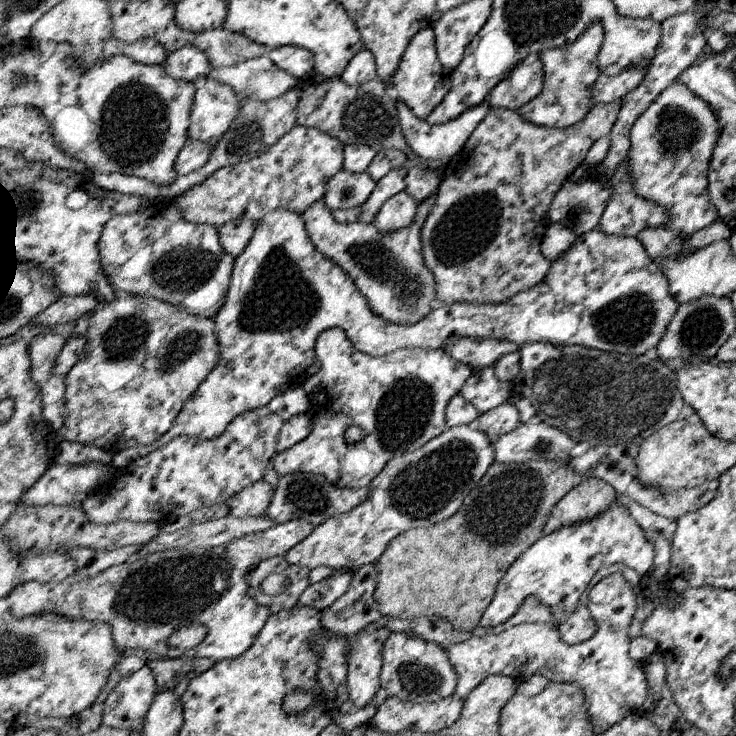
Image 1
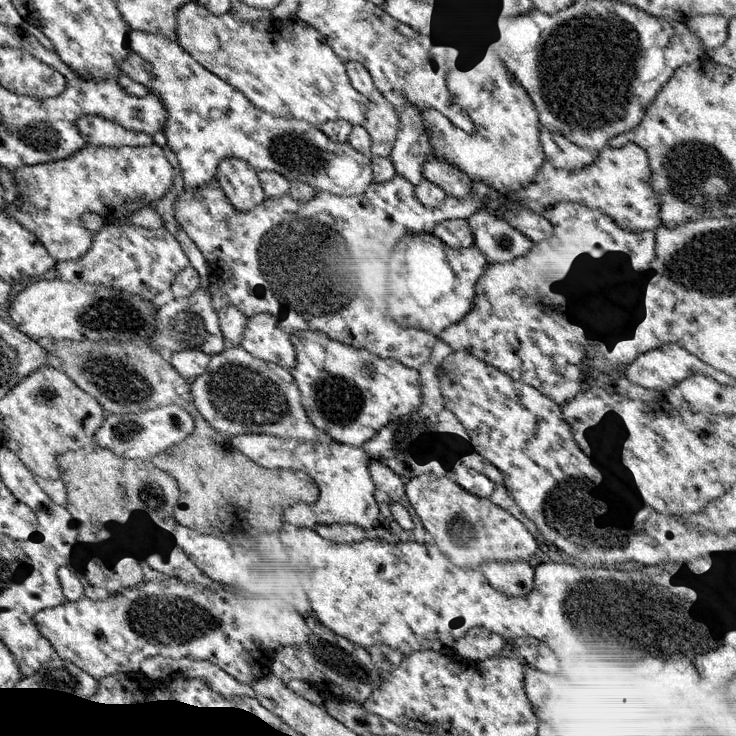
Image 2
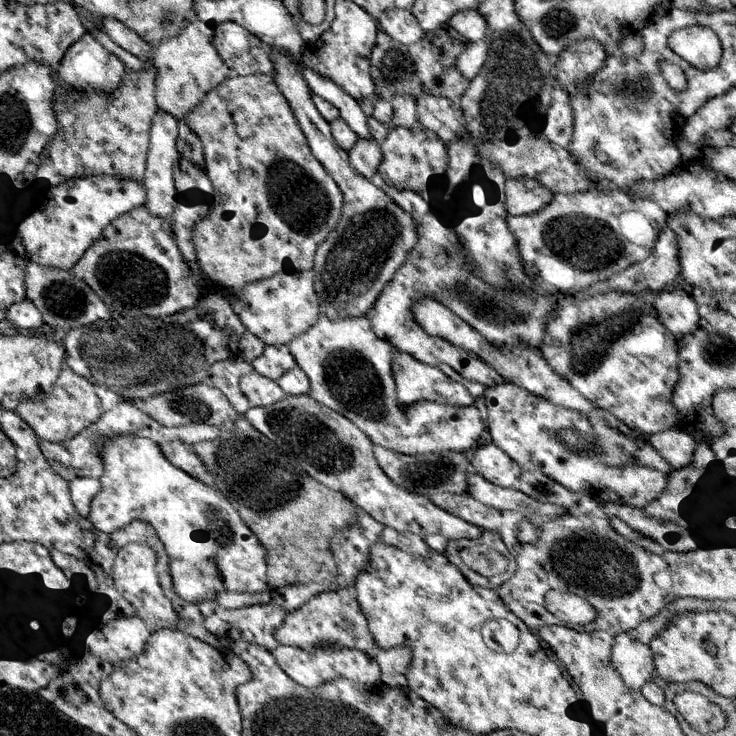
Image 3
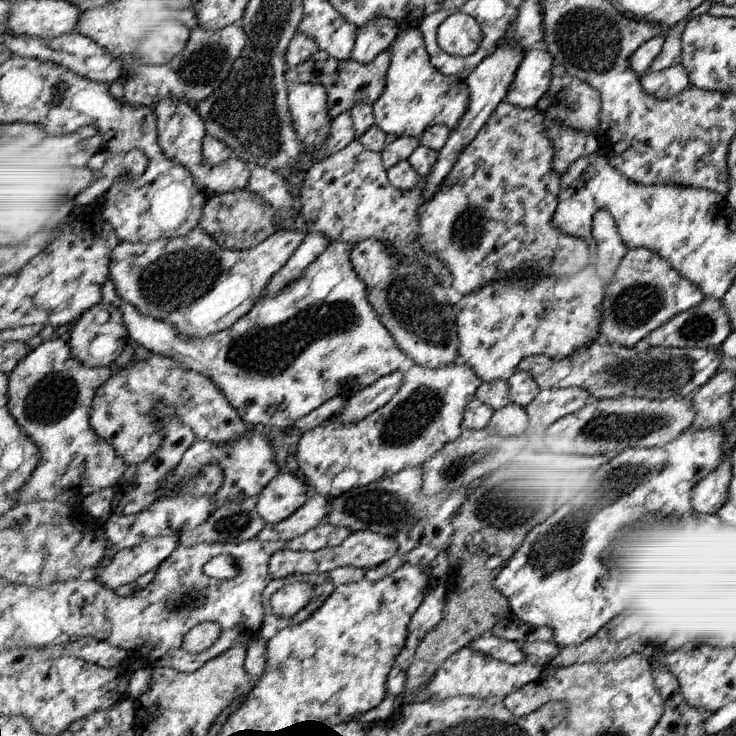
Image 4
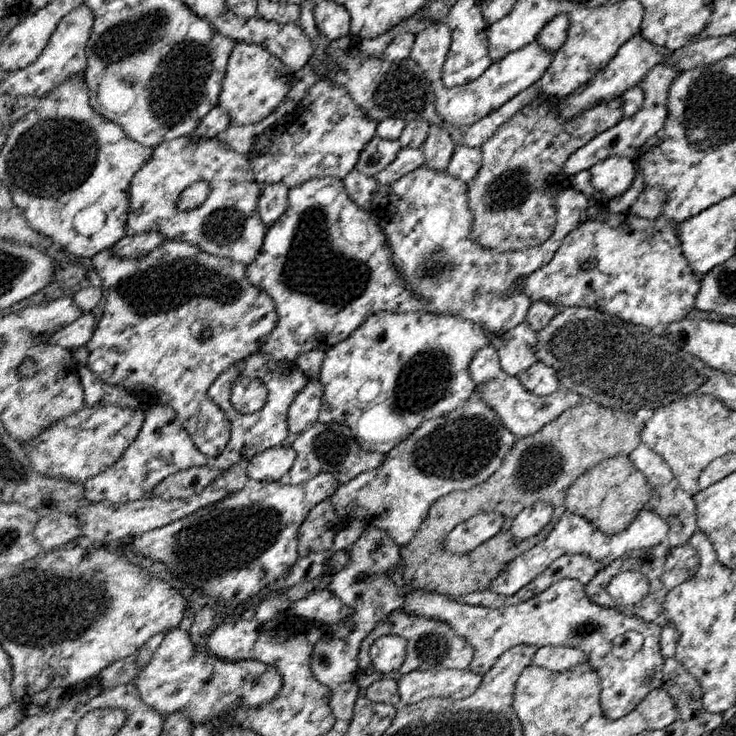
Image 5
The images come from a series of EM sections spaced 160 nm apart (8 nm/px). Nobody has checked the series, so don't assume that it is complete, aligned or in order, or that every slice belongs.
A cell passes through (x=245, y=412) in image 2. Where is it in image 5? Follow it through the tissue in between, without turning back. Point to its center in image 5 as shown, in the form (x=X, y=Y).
(x=523, y=413)

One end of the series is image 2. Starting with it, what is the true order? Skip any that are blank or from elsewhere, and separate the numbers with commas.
2, 5, 1, 3, 4

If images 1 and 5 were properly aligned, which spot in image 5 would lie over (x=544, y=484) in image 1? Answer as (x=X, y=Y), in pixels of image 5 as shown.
(x=576, y=450)

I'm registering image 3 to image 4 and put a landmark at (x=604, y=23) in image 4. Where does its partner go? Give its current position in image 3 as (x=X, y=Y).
(x=154, y=0)

